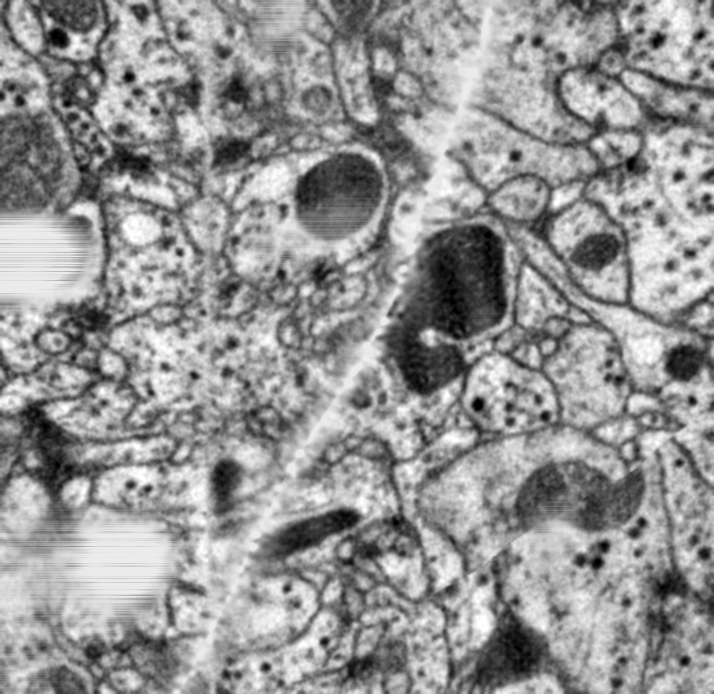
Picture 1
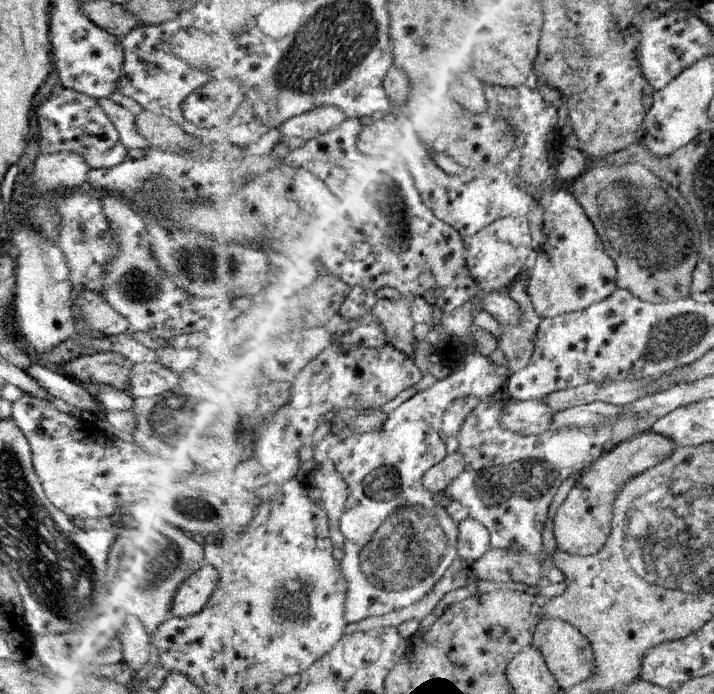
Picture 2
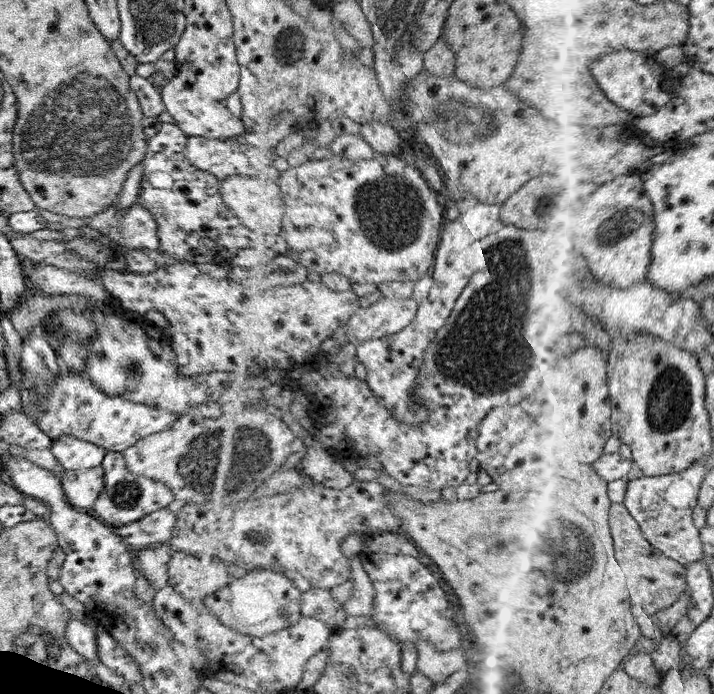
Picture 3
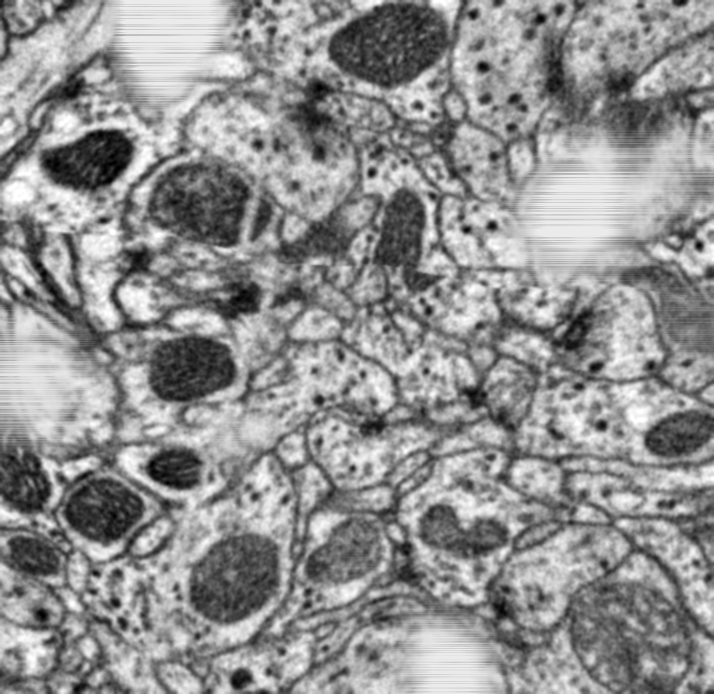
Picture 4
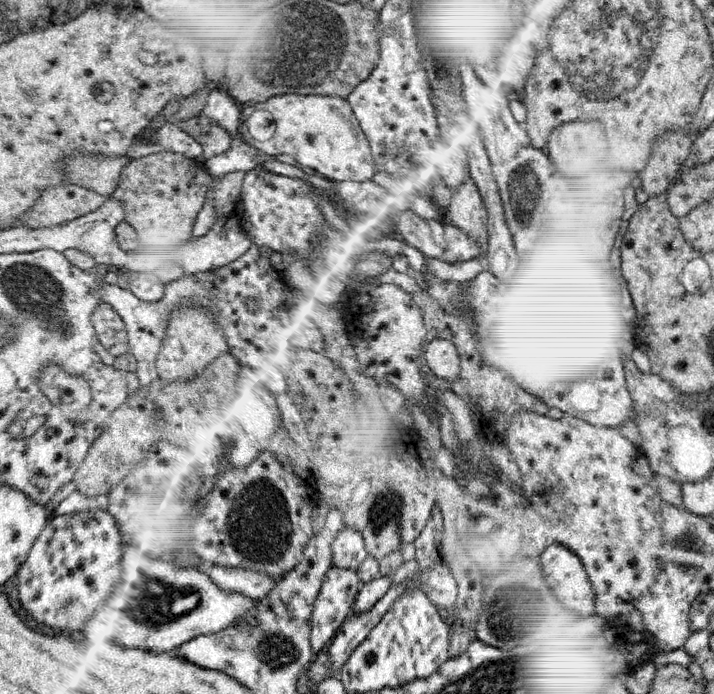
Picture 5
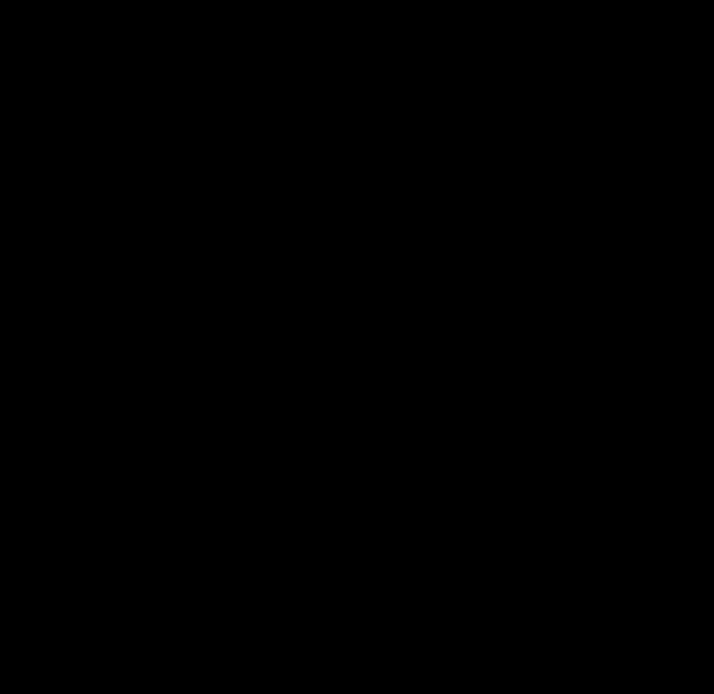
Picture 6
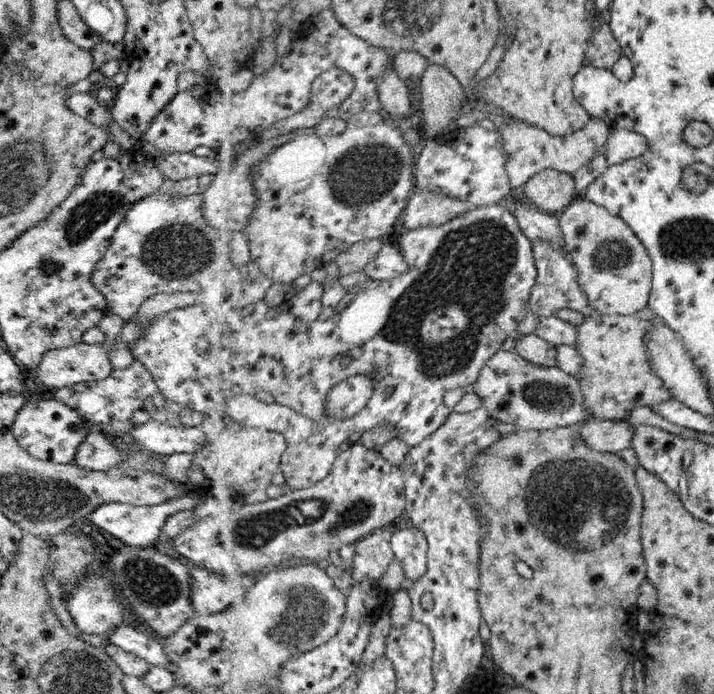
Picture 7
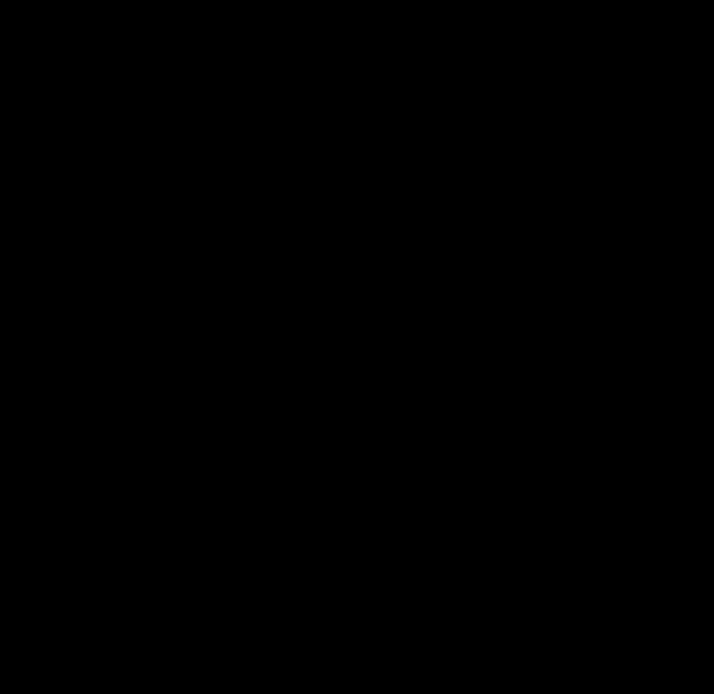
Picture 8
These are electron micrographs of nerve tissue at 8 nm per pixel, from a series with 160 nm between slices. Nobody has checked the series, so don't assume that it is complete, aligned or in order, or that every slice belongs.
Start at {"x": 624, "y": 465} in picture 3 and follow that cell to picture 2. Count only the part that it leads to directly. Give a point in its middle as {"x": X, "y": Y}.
{"x": 533, "y": 418}

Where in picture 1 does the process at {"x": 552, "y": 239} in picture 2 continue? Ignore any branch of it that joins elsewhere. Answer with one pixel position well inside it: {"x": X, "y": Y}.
{"x": 596, "y": 249}

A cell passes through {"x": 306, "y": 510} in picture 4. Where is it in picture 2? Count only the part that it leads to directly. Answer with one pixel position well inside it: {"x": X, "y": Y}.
{"x": 326, "y": 487}

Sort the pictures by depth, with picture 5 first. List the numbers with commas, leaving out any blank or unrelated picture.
5, 2, 4, 7, 1, 3

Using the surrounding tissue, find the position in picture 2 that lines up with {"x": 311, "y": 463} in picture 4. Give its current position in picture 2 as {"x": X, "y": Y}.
{"x": 329, "y": 481}

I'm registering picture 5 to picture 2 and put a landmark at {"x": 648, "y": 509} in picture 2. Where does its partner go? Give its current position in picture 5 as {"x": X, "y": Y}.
{"x": 576, "y": 78}

